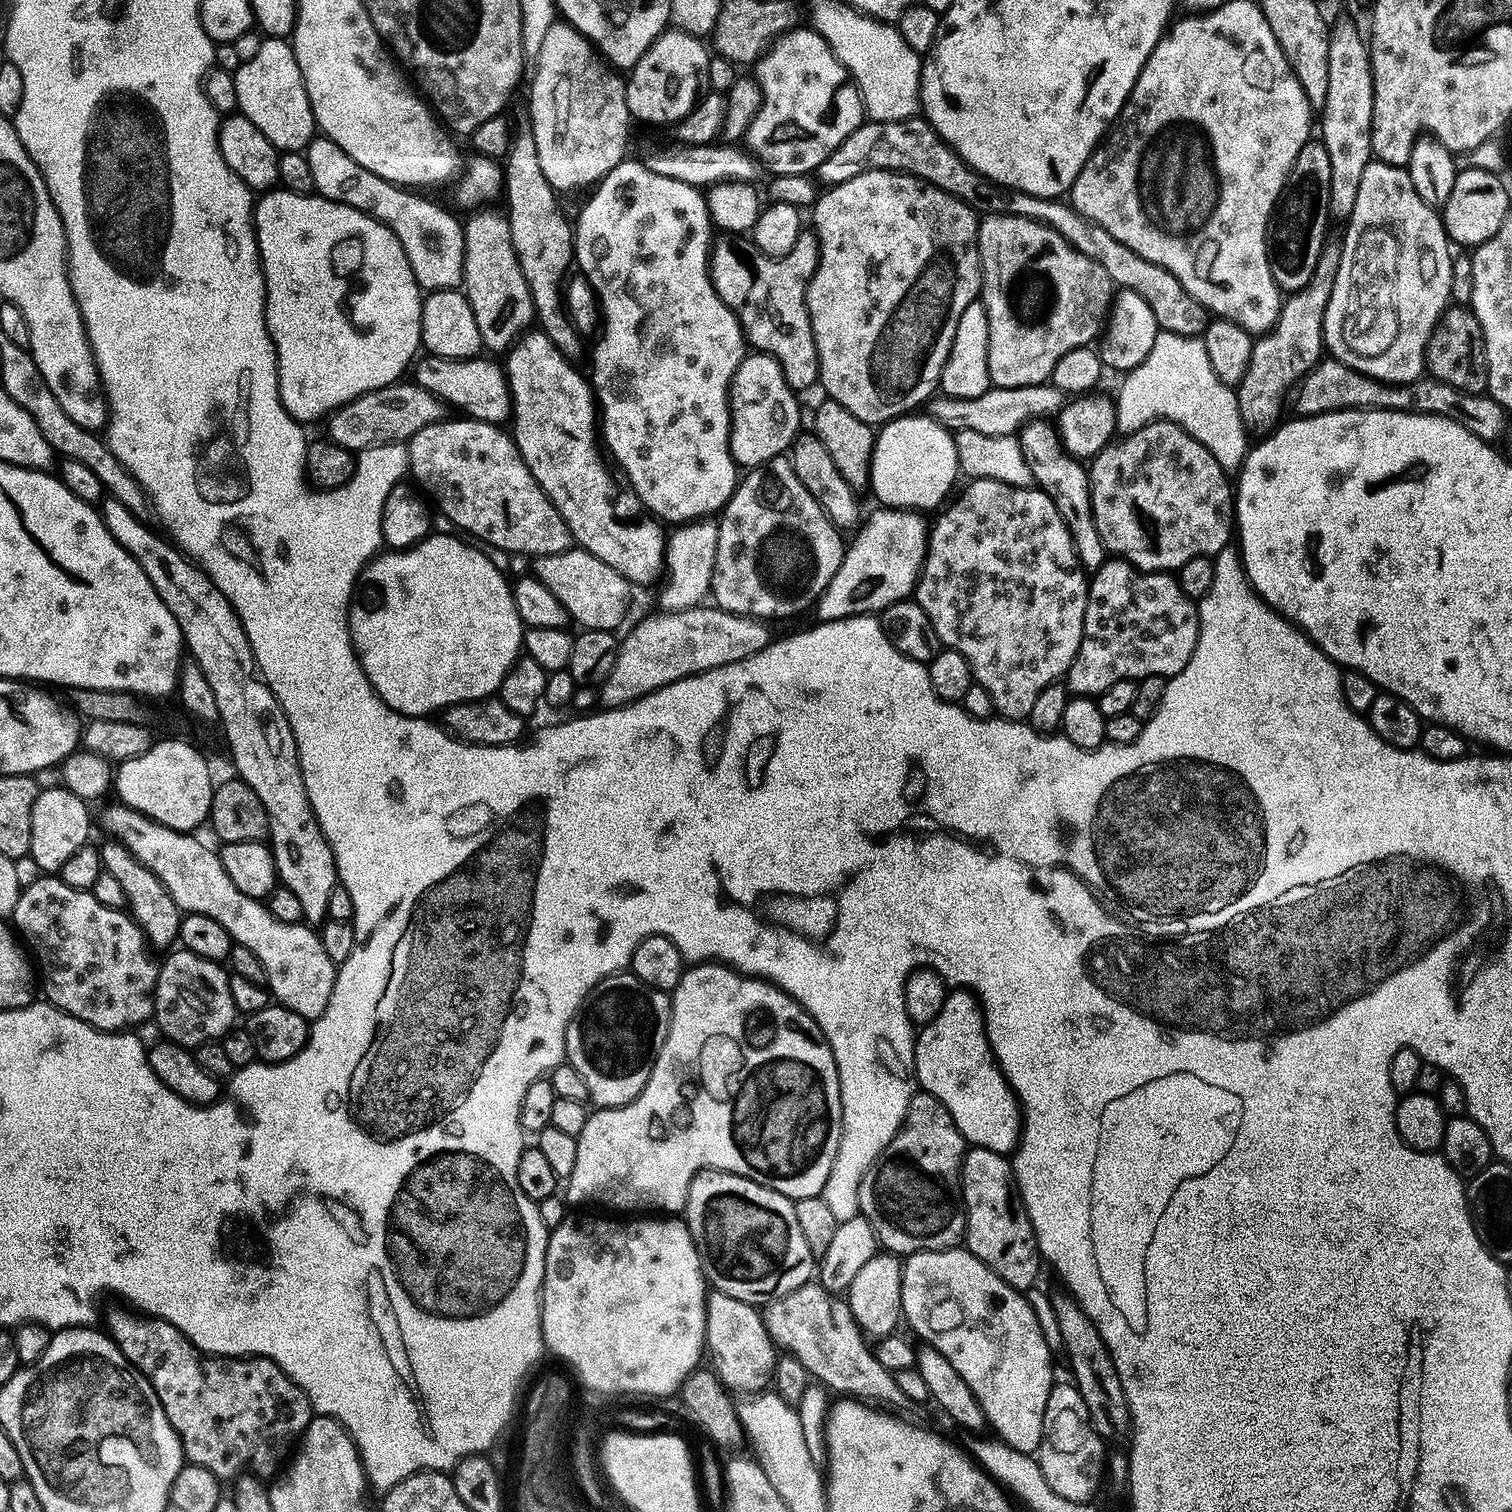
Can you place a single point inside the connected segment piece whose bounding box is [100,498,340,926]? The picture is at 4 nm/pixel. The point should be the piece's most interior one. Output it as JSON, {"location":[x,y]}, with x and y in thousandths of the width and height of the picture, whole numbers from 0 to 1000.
{"location":[173,491]}

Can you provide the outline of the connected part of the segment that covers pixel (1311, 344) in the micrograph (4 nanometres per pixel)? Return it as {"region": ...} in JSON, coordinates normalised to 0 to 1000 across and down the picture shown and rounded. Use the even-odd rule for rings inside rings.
{"region":[[[883,159],[876,162],[872,179],[867,185],[866,189],[855,194],[847,203],[846,212],[841,219],[830,226],[823,250],[818,256],[819,271],[822,279],[827,286],[837,287],[842,285],[847,278],[849,265],[866,248],[875,237],[876,206],[882,196],[887,176],[888,162]]]}

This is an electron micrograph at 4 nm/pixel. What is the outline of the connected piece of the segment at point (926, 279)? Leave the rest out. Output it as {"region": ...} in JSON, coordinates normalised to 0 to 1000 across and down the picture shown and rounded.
{"region":[[[576,114],[569,115],[567,118],[562,118],[562,120],[550,122],[540,133],[539,138],[536,138],[536,148],[540,160],[542,161],[542,173],[538,184],[534,186],[533,202],[536,208],[536,216],[538,218],[538,226],[541,229],[542,256],[545,257],[544,261],[554,266],[554,269],[560,269],[560,271],[562,271],[562,274],[565,274],[567,279],[573,279],[577,282],[588,280],[589,278],[594,278],[596,275],[610,271],[608,269],[611,267],[612,269],[622,257],[623,245],[628,237],[631,221],[634,221],[634,212],[636,211],[636,208],[639,208],[639,204],[646,200],[649,196],[648,149],[646,141],[634,131],[626,128],[622,124],[618,124],[612,119],[607,118],[606,116],[599,116],[597,114]]]}

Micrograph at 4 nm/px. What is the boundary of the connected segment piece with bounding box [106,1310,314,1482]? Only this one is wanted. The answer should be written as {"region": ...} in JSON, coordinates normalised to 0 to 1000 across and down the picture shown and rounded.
{"region":[[[87,866],[84,867],[72,869],[71,883],[79,891],[81,896],[83,896],[85,900],[97,911],[99,917],[102,917],[110,933],[110,938],[112,938],[112,943],[115,943],[119,950],[122,966],[134,970],[134,972],[139,972],[139,975],[142,975],[146,980],[153,980],[162,975],[170,978],[182,977],[188,970],[208,938],[206,928],[201,920],[181,899],[140,898],[135,905],[136,897],[125,888],[124,884],[120,882],[120,880],[109,873],[102,873]]]}

